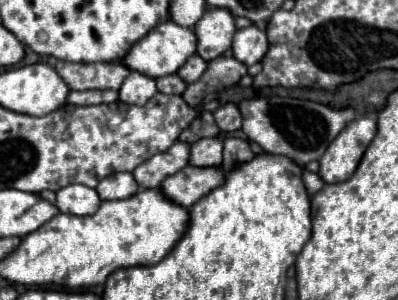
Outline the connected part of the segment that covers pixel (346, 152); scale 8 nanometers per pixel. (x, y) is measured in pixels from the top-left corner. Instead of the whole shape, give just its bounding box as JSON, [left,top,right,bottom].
[320,118,376,184]

